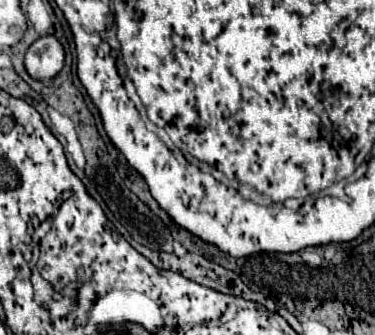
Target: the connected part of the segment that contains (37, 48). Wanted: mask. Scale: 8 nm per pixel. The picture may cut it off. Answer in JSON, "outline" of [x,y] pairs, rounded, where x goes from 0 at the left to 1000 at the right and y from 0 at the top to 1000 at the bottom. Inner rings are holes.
{"outline":[[[149,107],[101,113],[69,155],[69,209],[96,239],[144,233],[171,197],[171,143]]]}

